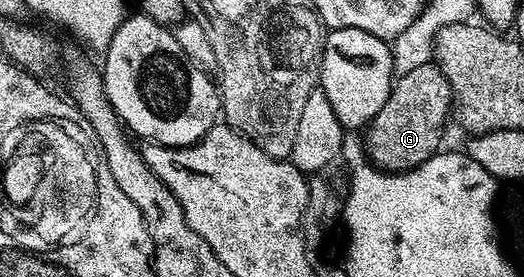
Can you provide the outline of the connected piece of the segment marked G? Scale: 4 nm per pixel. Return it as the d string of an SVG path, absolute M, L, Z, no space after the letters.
M422 61L406 72L402 72L395 80L392 89L389 91L387 101L383 103L379 113L372 116L371 127L367 135L367 149L365 155L368 162L383 172L397 174L410 171L411 168L425 163L430 157L436 154L441 145L441 137L447 119L447 113L451 111L453 94L444 73L431 61Z

